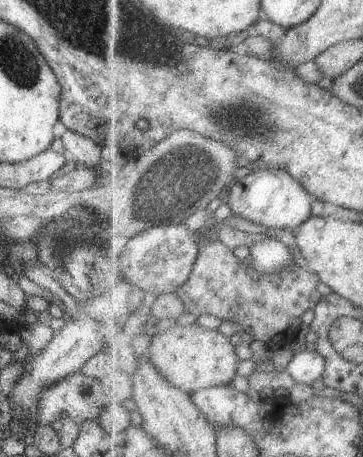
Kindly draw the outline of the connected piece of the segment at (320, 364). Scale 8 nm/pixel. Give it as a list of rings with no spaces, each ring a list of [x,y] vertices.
[[[318,350],[297,352],[287,367],[296,383],[308,385],[323,377],[326,368],[327,359]]]

